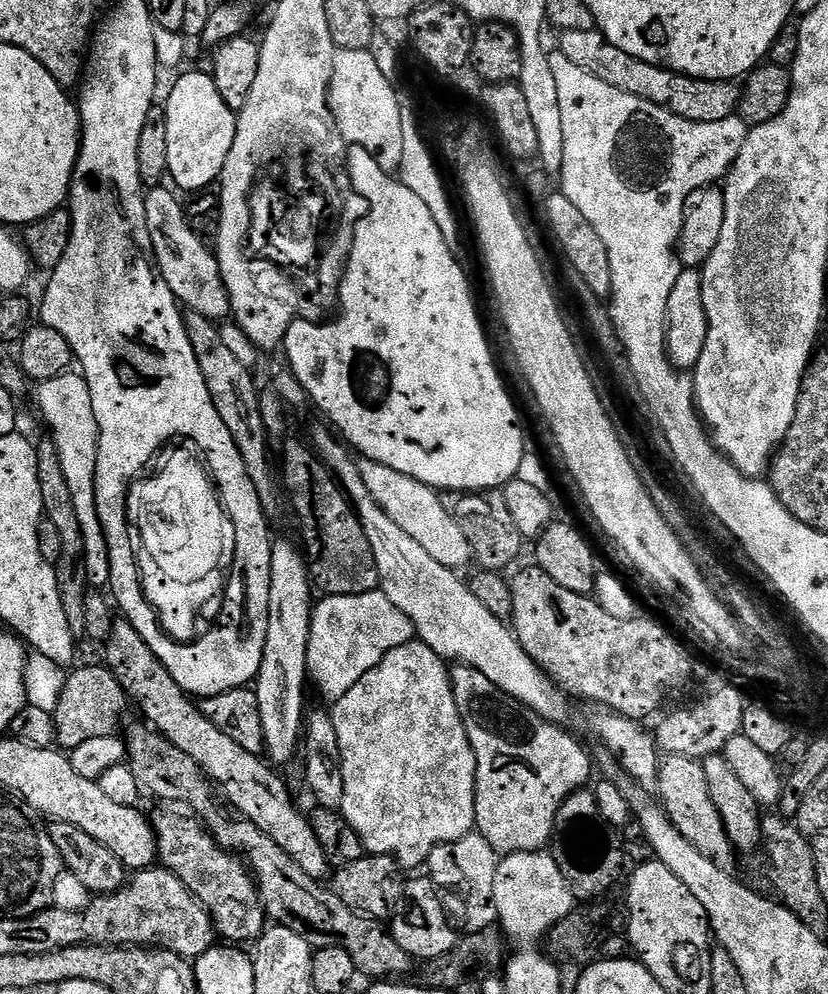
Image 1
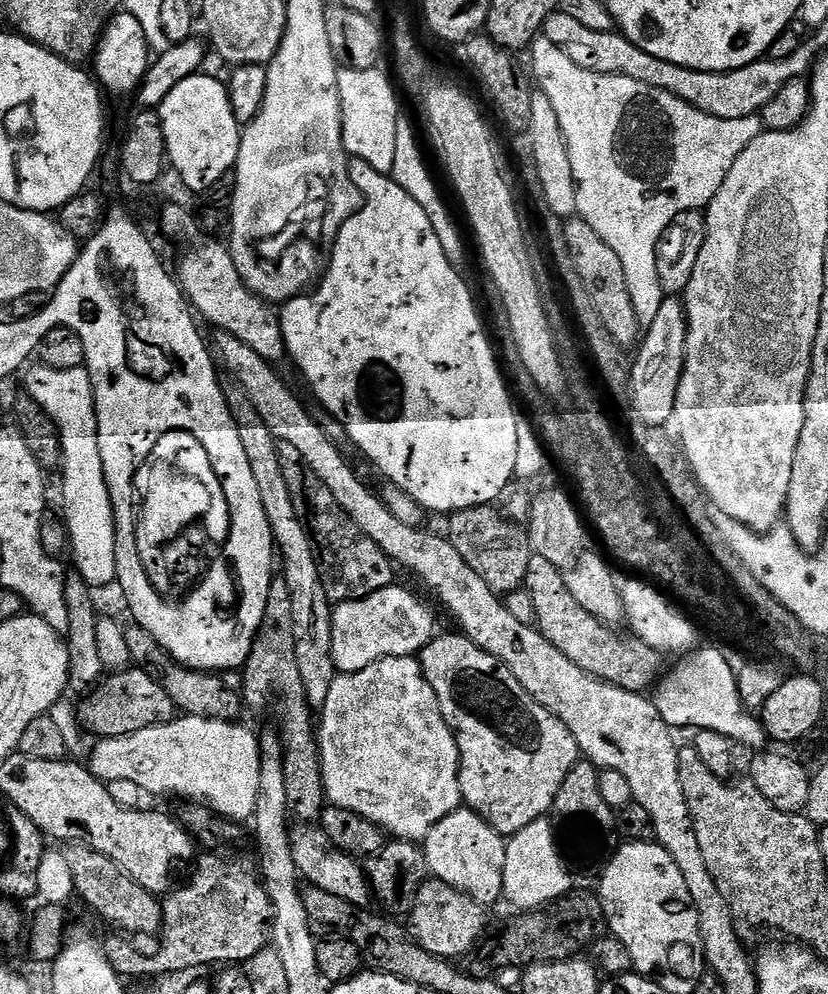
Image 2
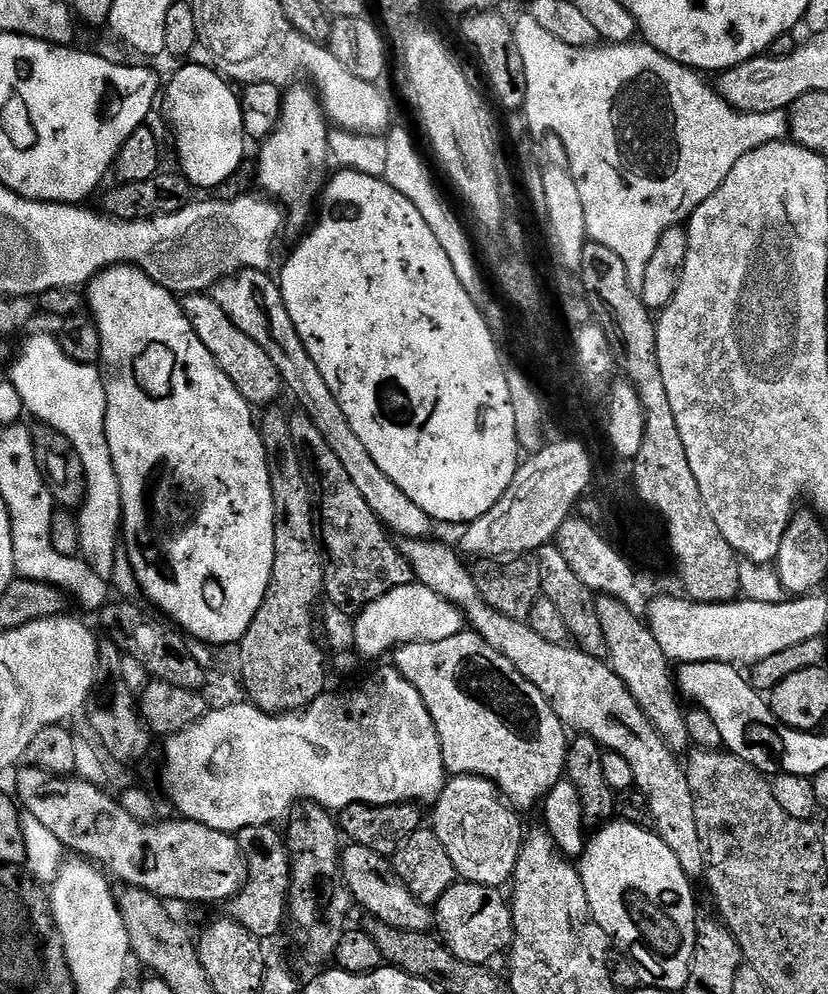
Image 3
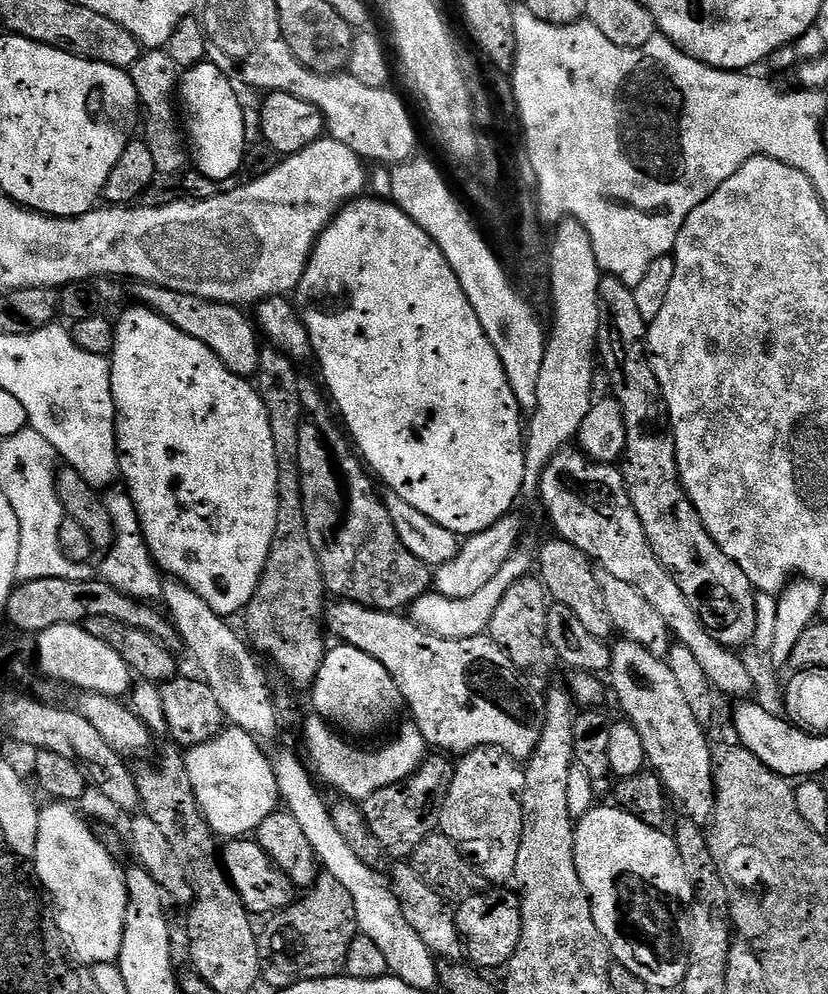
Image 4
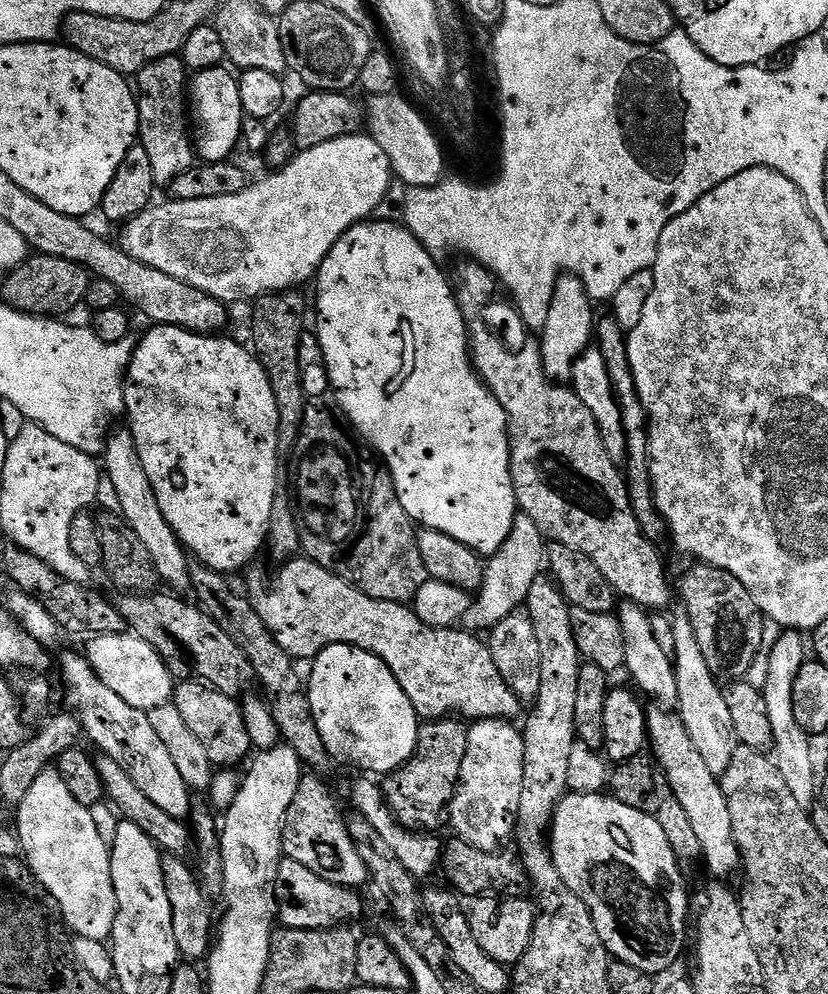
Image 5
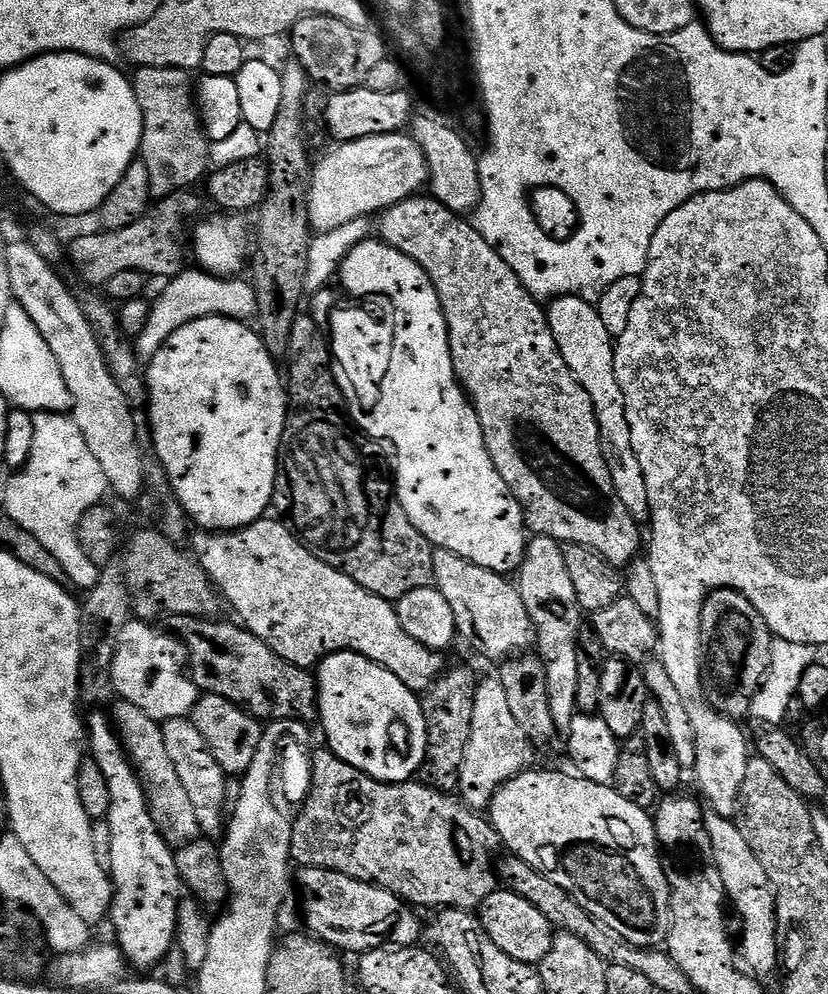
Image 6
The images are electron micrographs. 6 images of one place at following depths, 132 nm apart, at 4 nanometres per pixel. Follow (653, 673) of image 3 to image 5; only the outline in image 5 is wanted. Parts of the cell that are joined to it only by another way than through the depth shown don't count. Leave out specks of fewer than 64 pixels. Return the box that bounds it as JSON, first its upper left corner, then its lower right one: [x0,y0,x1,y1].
[647,706,742,878]

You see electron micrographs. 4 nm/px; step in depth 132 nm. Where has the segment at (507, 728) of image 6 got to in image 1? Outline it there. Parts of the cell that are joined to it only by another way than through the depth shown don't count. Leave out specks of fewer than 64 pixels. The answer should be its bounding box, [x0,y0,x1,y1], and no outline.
[426,834,498,933]

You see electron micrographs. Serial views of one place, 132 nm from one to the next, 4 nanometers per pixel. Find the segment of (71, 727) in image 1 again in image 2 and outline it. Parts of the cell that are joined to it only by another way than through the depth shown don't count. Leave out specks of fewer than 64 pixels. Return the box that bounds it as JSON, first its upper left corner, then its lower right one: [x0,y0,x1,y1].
[78,666,178,738]

